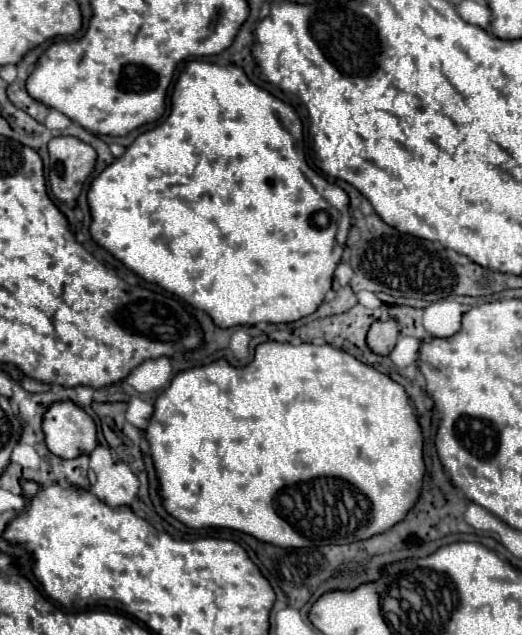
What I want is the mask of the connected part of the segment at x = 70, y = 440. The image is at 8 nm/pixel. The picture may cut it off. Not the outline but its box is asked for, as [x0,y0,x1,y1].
[43,401,97,459]

